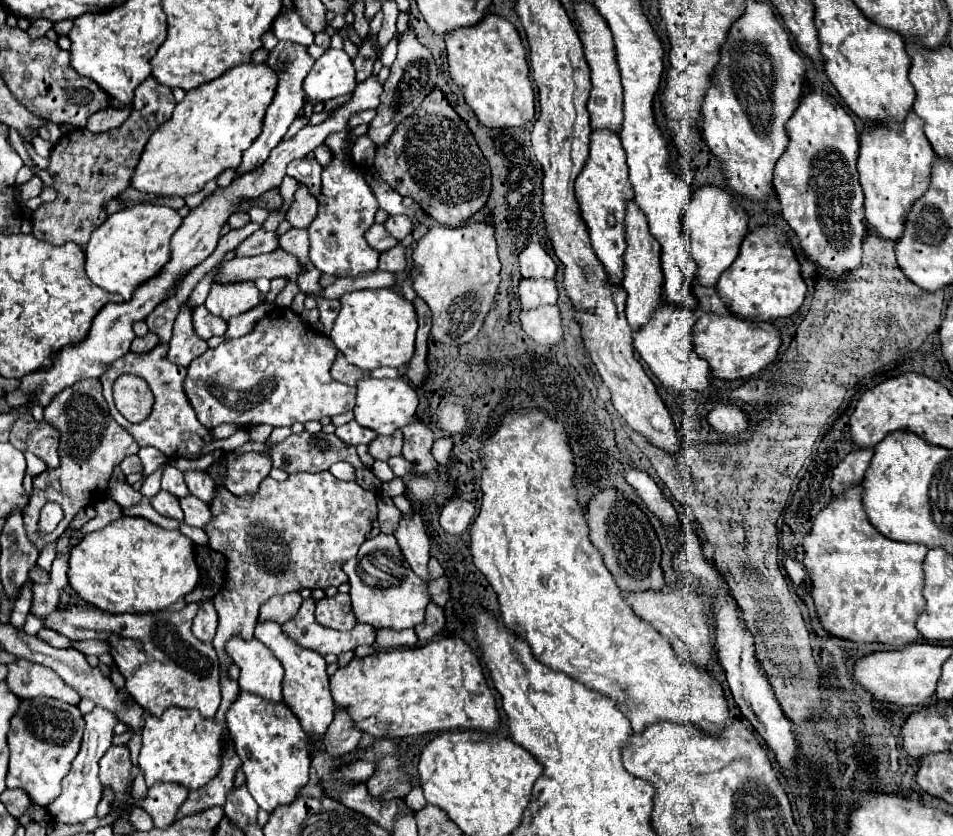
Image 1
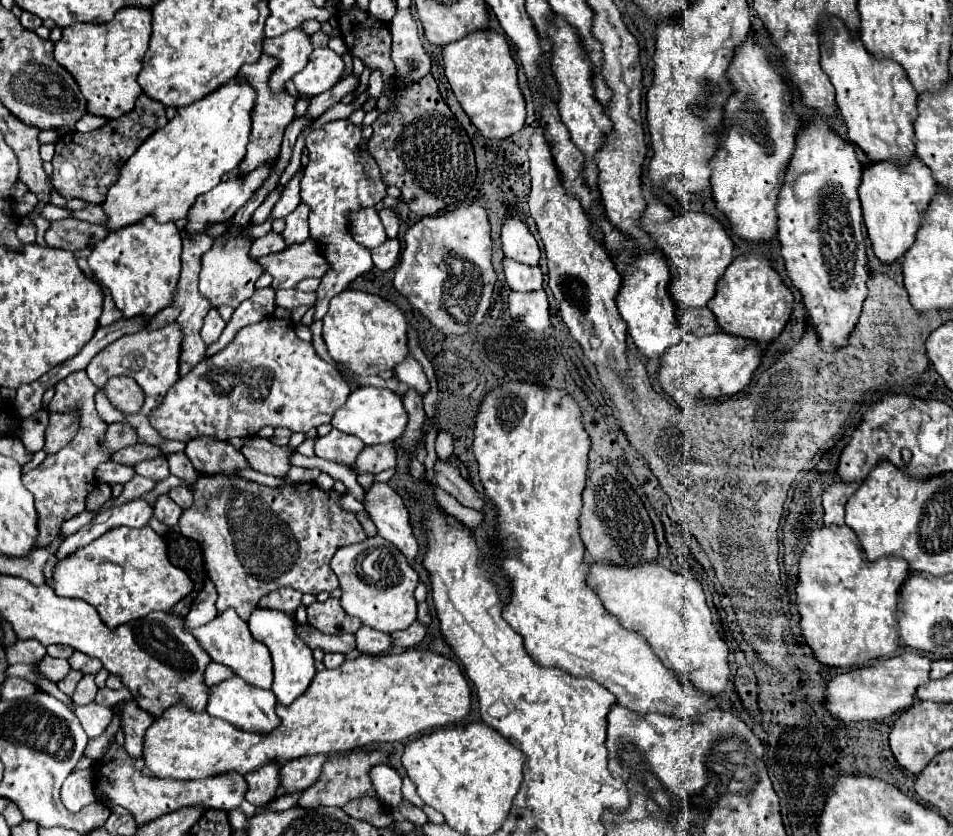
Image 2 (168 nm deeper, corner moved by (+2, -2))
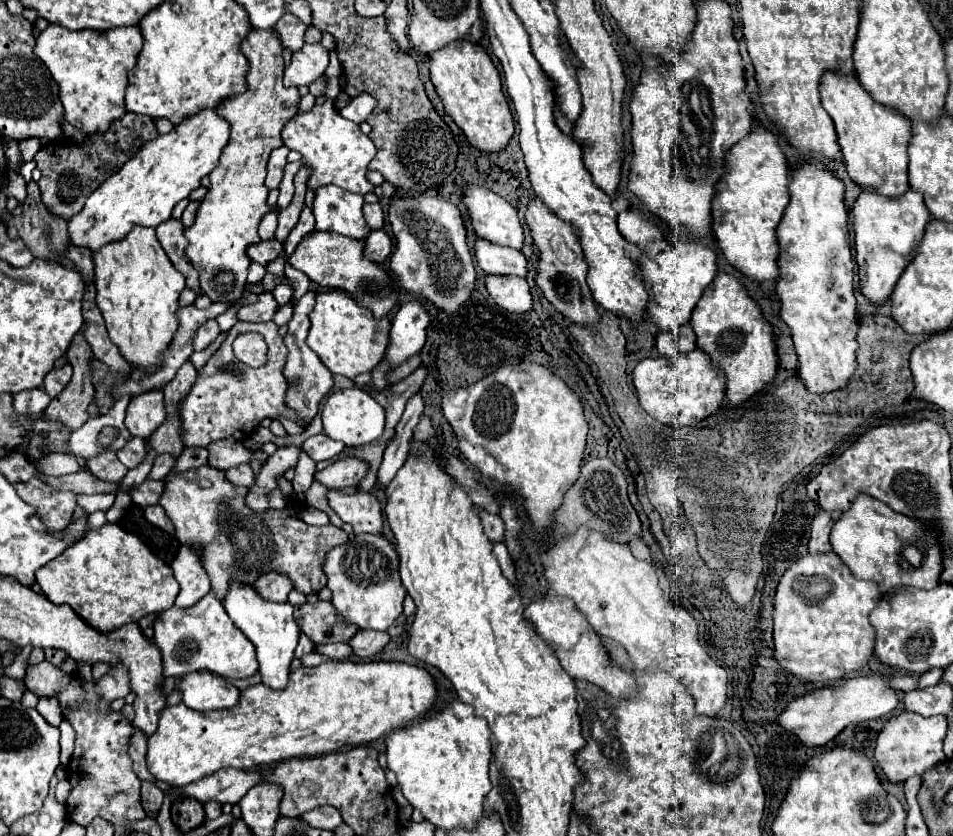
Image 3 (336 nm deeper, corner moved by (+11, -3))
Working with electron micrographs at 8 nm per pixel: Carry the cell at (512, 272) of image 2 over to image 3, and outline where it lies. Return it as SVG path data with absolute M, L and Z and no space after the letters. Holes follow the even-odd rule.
M476 237L474 255L486 273L514 273L518 277L526 277L526 259L518 249Z

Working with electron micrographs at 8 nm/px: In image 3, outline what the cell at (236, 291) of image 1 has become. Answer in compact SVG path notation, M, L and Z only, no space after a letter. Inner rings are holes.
M274 27L250 29L248 37L242 41L242 53L250 61L250 71L246 75L248 91L226 99L216 109L216 113L230 123L230 141L224 147L216 169L208 175L210 187L206 197L200 201L192 227L184 231L190 241L186 249L188 257L200 273L200 289L212 301L234 301L242 297L250 265L246 249L260 241L260 219L270 211L278 211L278 207L270 207L266 203L266 163L270 153L282 147L280 131L284 121L294 117L300 105L298 89L282 85L282 43Z

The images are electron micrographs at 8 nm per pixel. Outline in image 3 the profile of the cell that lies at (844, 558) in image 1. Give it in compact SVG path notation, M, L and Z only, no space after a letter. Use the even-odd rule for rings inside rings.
M832 551L804 555L782 575L772 601L774 659L788 675L808 683L838 681L860 671L874 655L868 615L880 599L880 589L852 577Z

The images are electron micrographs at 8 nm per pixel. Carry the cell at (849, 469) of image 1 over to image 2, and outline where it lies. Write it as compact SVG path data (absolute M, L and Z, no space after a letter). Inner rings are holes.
M837 480L823 492L823 508L825 508L825 524L843 524L845 504L849 496L861 486L861 482L843 482Z

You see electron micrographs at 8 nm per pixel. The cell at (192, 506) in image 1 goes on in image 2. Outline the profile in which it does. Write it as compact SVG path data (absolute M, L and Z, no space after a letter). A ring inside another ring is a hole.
M171 488L171 490L169 490L169 496L171 496L173 502L179 504L183 510L193 506L193 492L187 490L187 488Z

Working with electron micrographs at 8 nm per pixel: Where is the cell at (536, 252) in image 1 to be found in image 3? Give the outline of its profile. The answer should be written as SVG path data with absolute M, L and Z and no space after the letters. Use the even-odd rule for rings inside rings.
M464 185L462 203L468 209L476 235L488 241L498 241L498 245L522 249L524 229L516 209L506 199L478 185Z

